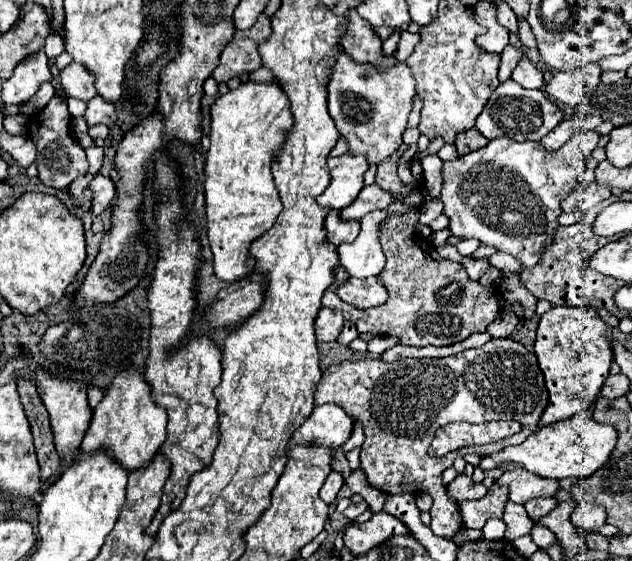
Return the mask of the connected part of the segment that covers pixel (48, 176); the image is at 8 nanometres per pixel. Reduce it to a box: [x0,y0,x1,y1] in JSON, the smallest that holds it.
[28,96,88,188]

